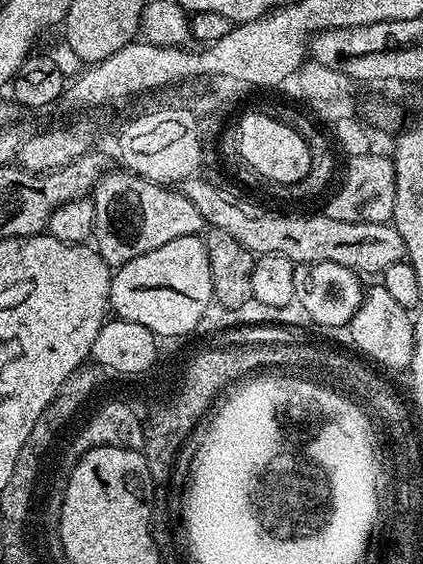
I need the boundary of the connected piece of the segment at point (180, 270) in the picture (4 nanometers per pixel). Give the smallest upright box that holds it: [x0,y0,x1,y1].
[108,235,213,338]

